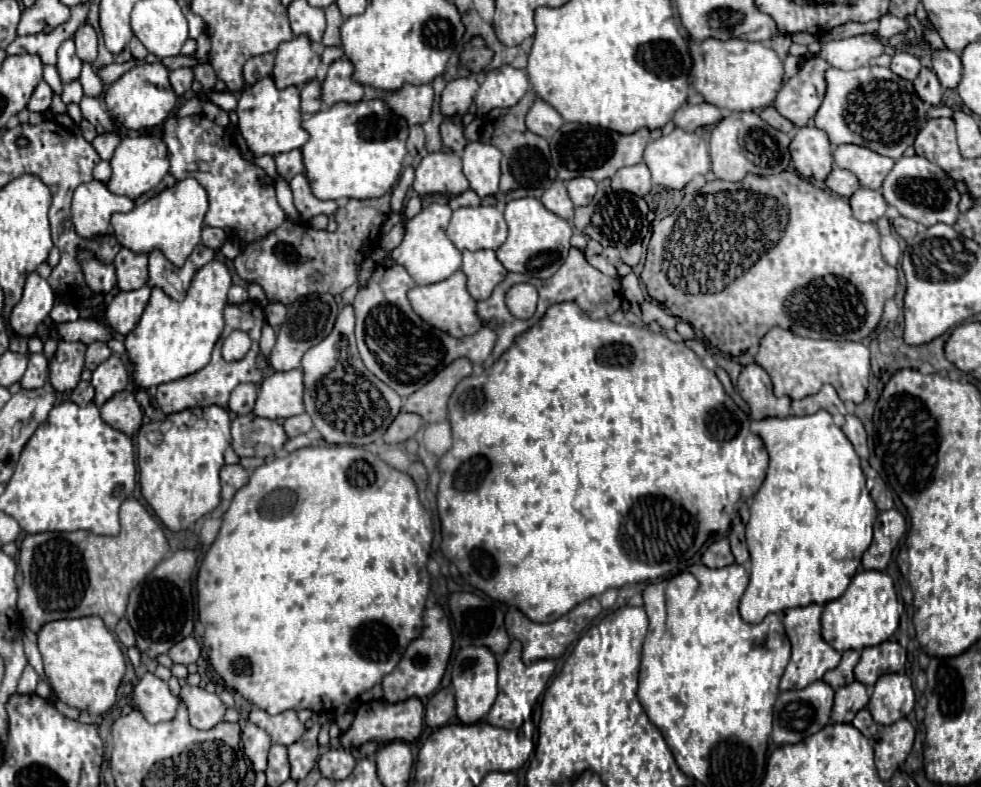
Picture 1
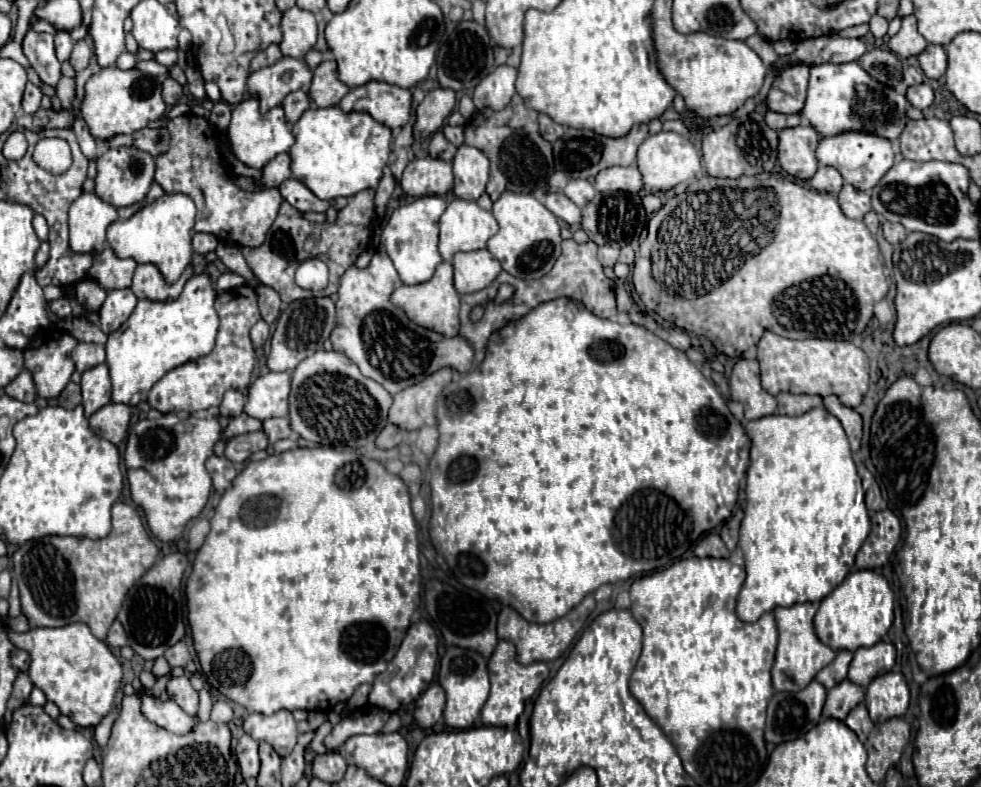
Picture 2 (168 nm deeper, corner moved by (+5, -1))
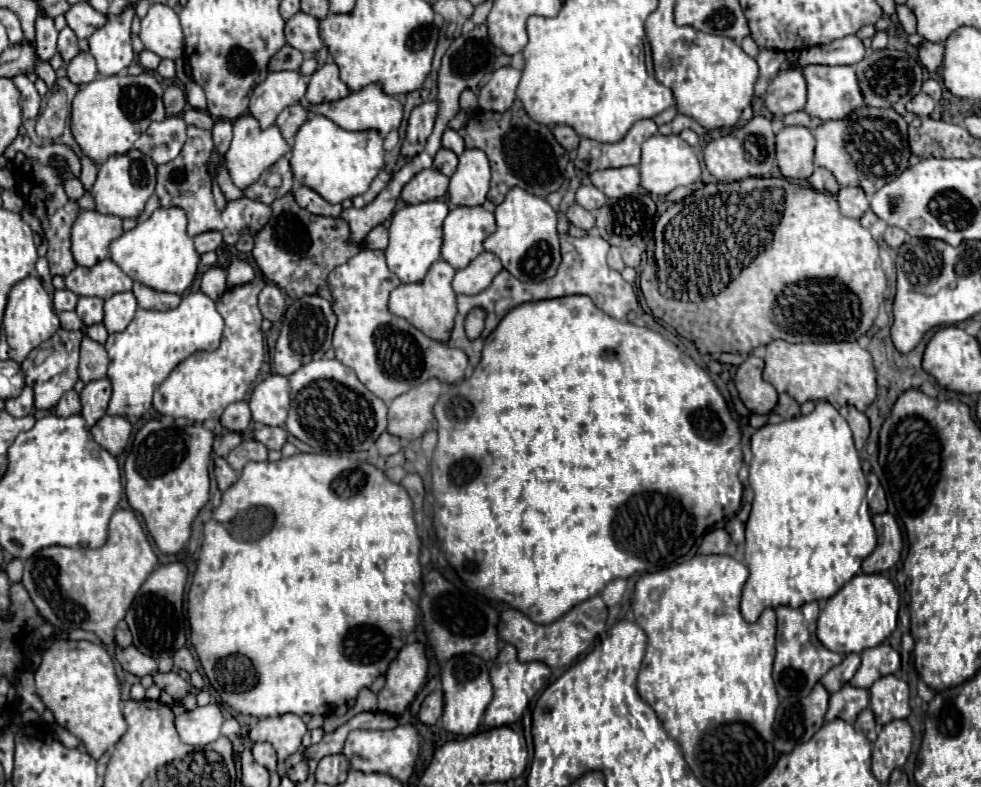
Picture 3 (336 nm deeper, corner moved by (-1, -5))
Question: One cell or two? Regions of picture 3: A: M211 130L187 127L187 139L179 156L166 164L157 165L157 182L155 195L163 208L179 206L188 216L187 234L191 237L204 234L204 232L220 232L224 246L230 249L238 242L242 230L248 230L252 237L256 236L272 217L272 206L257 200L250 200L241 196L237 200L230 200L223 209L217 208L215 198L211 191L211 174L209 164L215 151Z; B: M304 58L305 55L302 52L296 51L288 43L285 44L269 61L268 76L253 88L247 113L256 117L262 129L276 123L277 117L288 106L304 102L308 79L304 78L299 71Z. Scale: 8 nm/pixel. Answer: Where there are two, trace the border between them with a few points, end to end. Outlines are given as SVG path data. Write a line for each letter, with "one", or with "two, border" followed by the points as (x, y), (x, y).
A: one
B: two, border (298, 71), (281, 70), (269, 72)

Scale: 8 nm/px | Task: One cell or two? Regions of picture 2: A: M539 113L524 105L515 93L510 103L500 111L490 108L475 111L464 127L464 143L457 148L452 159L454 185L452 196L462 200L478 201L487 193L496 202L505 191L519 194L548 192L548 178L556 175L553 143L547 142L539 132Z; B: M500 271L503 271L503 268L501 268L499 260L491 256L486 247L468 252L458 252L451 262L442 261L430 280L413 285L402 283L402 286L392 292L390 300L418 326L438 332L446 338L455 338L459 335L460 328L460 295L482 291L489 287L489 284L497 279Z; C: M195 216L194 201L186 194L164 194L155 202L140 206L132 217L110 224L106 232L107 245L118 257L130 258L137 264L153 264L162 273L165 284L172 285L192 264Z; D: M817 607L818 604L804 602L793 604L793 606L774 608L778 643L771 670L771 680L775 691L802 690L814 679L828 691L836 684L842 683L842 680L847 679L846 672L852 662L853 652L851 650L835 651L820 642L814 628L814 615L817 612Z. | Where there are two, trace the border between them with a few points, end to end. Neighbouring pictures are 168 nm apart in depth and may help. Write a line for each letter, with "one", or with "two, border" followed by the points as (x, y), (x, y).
A: two, border (464, 143), (477, 147), (489, 162), (488, 182), (485, 186), (485, 192)
B: two, border (451, 262), (453, 287), (459, 295)
C: one
D: two, border (837, 651), (826, 665), (815, 678)

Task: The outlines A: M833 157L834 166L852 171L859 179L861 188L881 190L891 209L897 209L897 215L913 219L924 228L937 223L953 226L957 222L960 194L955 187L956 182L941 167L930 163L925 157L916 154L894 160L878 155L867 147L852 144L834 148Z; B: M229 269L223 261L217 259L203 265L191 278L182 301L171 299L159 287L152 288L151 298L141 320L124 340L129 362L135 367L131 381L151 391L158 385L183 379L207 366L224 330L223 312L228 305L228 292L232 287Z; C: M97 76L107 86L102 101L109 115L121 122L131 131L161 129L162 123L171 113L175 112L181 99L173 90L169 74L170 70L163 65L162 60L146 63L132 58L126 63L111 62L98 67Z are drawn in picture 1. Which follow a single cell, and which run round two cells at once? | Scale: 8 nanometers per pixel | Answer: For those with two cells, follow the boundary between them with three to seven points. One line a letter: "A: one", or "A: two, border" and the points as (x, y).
A: two, border (895, 160), (882, 181), (881, 189)
B: one
C: two, border (142, 61), (129, 68), (107, 87)

